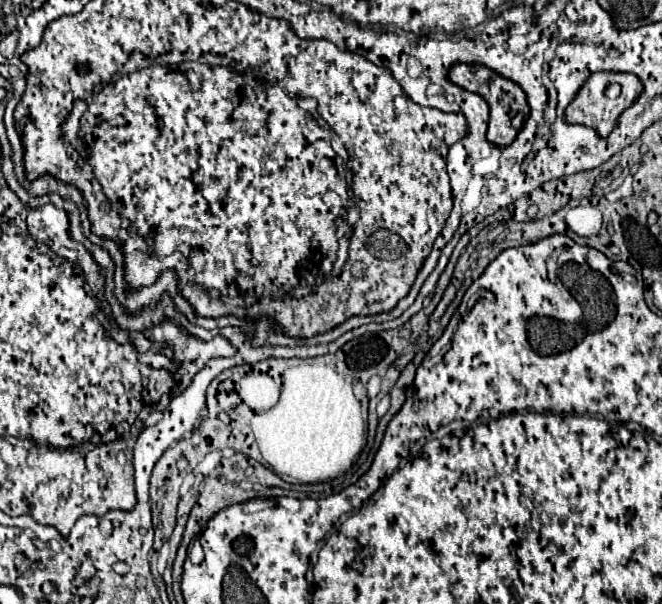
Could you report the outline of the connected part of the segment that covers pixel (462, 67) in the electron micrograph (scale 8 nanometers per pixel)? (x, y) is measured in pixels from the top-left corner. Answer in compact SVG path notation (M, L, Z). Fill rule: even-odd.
M457 63L449 69L447 77L451 79L451 83L467 89L467 91L473 91L477 95L481 95L487 103L489 103L489 109L491 109L491 119L489 119L489 129L487 129L487 141L497 145L497 147L505 147L505 145L511 145L513 139L517 137L519 129L515 129L511 125L511 119L517 115L517 113L523 113L527 115L529 113L529 105L527 105L527 99L525 99L525 93L523 89L513 83L511 79L505 79L501 75L497 75L495 71L491 71L489 67L485 65L465 65L465 63Z

